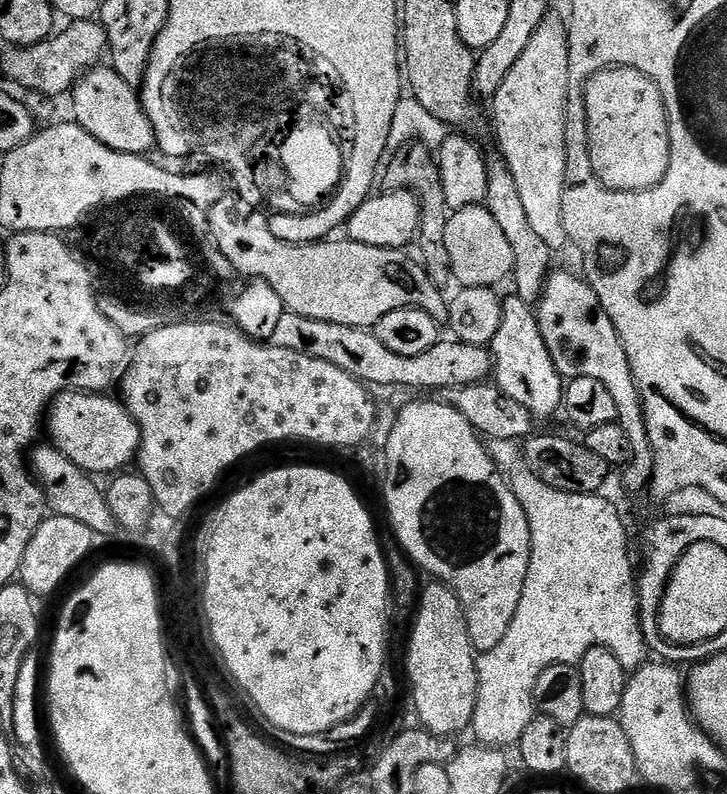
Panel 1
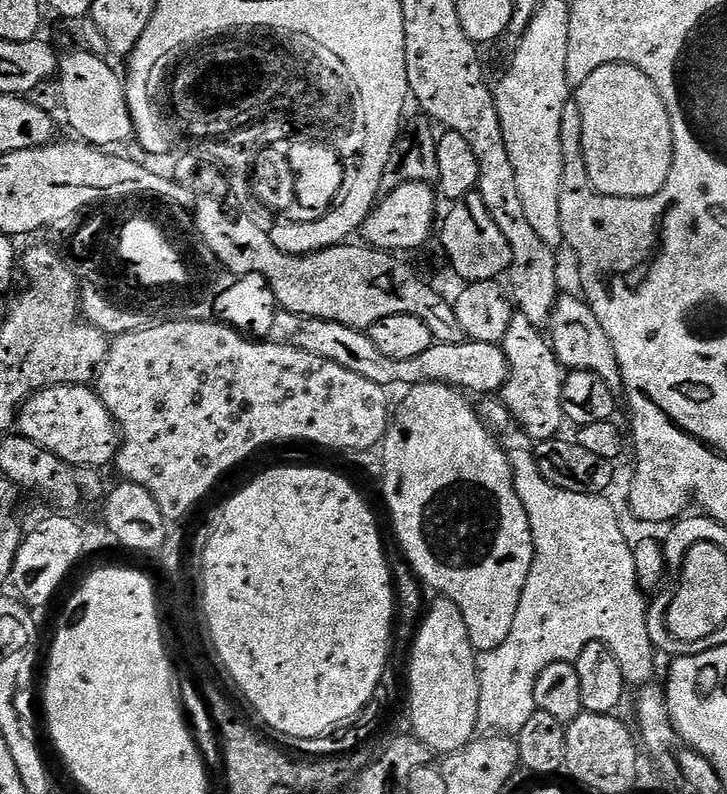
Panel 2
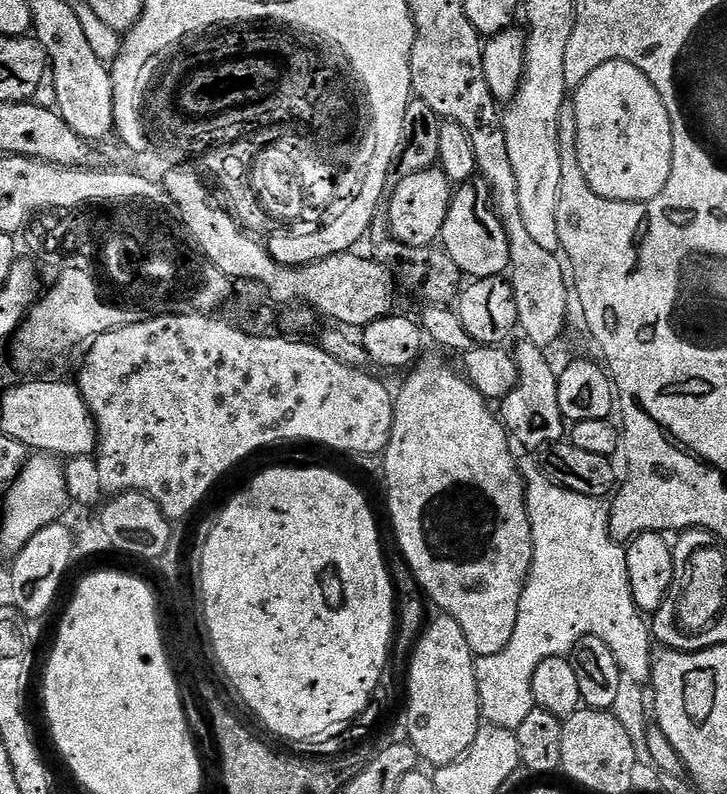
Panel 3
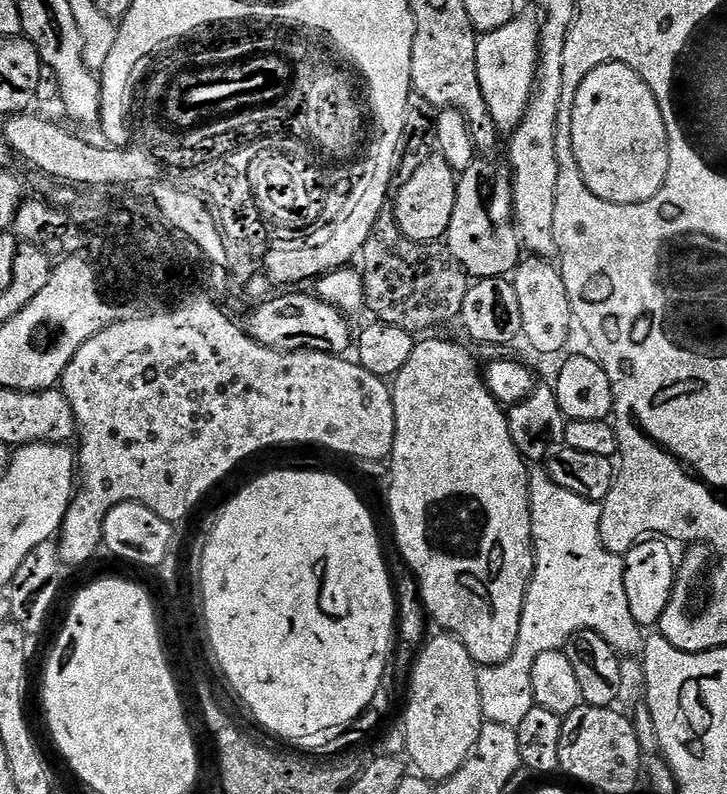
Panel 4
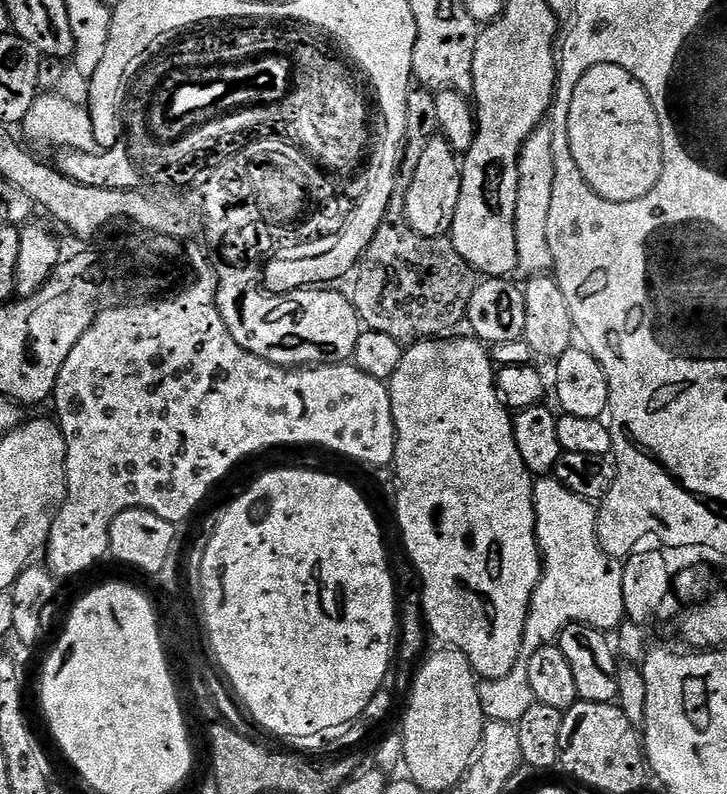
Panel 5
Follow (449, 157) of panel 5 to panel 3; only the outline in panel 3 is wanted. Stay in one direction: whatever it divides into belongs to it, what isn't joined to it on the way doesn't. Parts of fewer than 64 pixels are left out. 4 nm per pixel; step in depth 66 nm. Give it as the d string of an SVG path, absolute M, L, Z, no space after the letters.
M438 166L402 178L386 200L388 231L398 242L415 248L433 247L444 235L444 223L452 205L454 186Z

